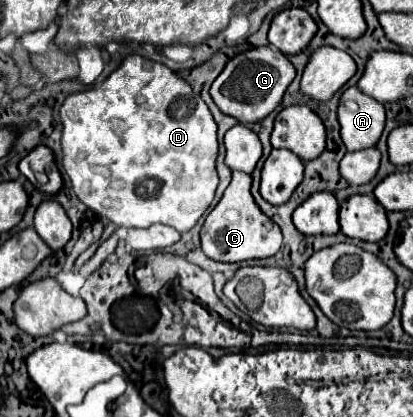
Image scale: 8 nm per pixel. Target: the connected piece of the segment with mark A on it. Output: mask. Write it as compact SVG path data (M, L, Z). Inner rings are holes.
M349 87L339 103L341 141L347 151L375 147L385 127L385 109L357 87Z

